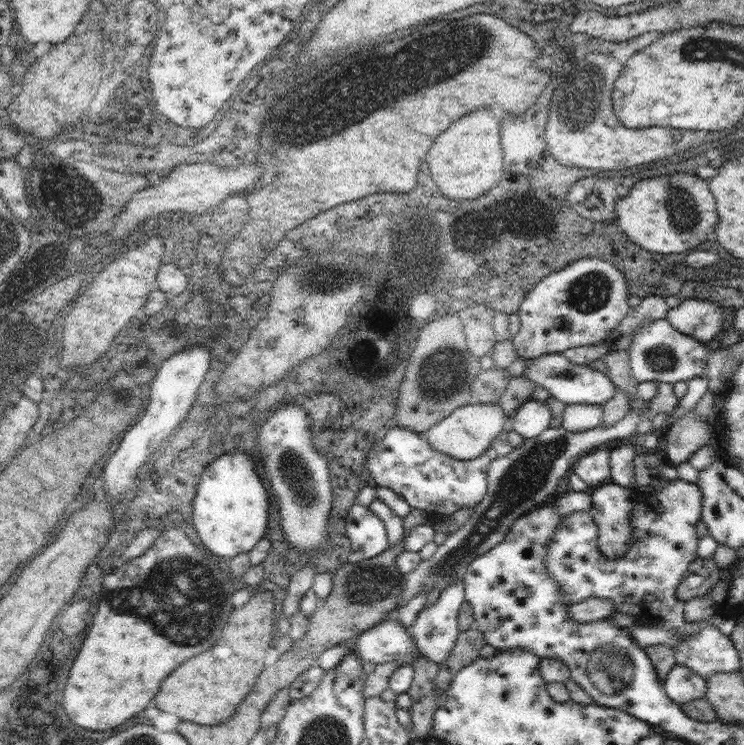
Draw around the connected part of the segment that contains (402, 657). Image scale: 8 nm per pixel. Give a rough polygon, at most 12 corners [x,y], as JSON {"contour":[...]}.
{"contour":[[397,611],[353,643],[360,661],[412,665],[422,655]]}

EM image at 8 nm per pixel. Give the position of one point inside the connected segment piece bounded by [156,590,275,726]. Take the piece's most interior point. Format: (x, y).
(206, 689)

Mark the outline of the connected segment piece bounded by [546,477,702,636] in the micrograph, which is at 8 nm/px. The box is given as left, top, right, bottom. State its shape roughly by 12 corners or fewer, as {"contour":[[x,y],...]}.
{"contour":[[696,483],[636,490],[632,544],[598,548],[590,511],[554,530],[546,568],[567,604],[615,603],[684,630],[675,598],[698,558]]}

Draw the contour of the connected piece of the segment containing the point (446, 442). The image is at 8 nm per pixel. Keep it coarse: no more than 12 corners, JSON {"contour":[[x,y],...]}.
{"contour":[[472,401],[423,434],[434,449],[469,461],[503,431],[498,403]]}

